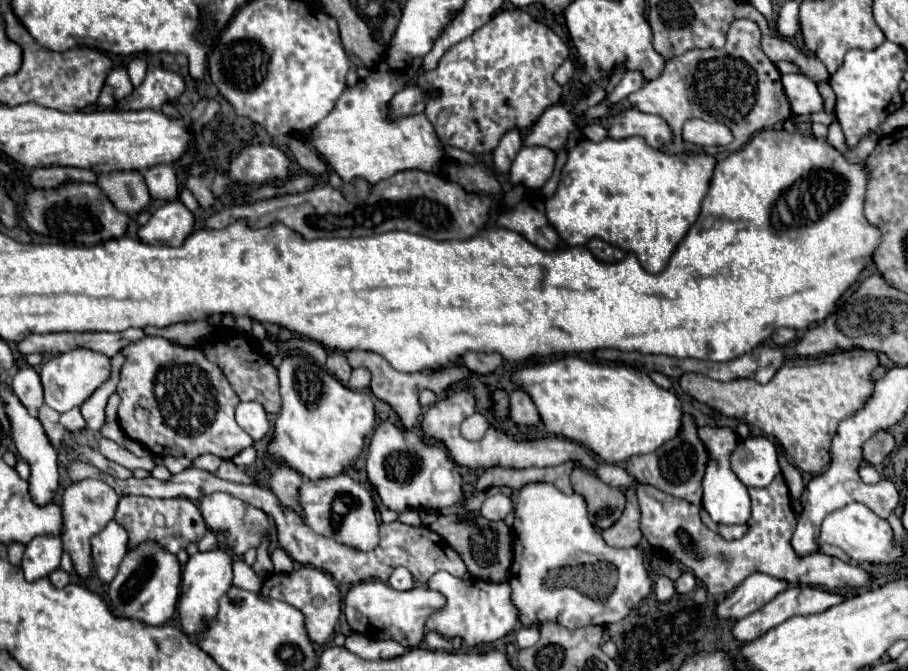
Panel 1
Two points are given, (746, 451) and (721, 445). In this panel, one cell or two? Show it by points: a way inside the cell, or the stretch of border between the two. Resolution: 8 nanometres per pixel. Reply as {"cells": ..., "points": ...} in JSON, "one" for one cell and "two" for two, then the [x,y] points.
{"cells":"two","points":[[740,439],[737,448],[731,454],[731,468],[737,475],[737,478],[748,489]]}

